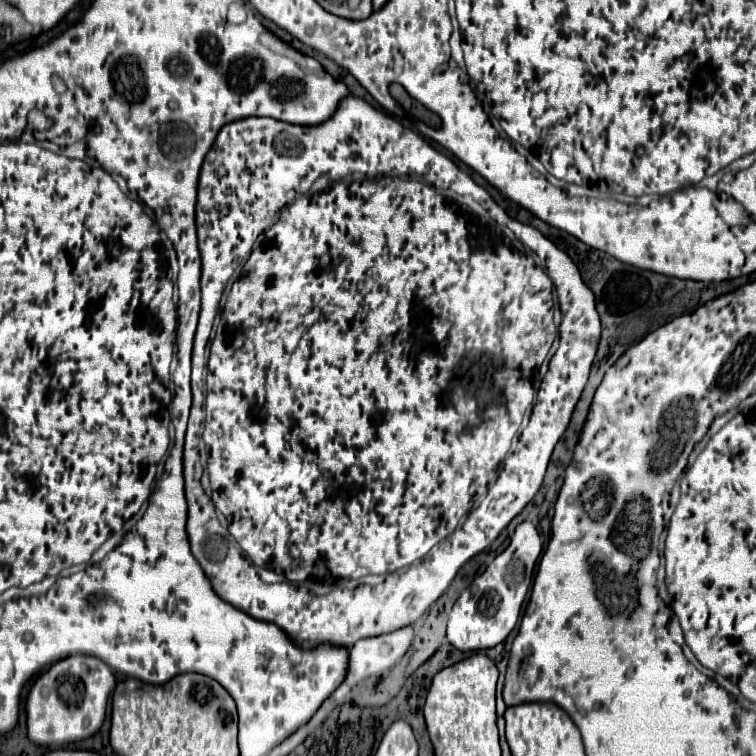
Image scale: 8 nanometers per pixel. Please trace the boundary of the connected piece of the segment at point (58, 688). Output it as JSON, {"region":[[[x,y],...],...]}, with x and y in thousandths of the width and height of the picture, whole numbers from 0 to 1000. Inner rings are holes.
{"region":[[[101,864],[71,877],[48,898],[34,922],[37,978],[48,985],[82,985],[122,975],[135,962],[143,919],[151,906],[153,898],[146,882],[138,874],[130,874],[130,869]]]}

